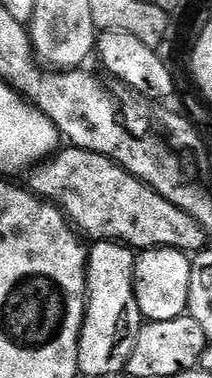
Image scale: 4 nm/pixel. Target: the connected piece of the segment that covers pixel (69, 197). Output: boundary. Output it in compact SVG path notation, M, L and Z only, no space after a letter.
M62 147L53 155L39 160L30 171L29 188L43 201L58 206L66 214L71 226L77 227L83 234L91 233L94 239L117 241L134 251L162 249L162 209L166 211L164 203L168 203L168 199L116 162L92 151Z

